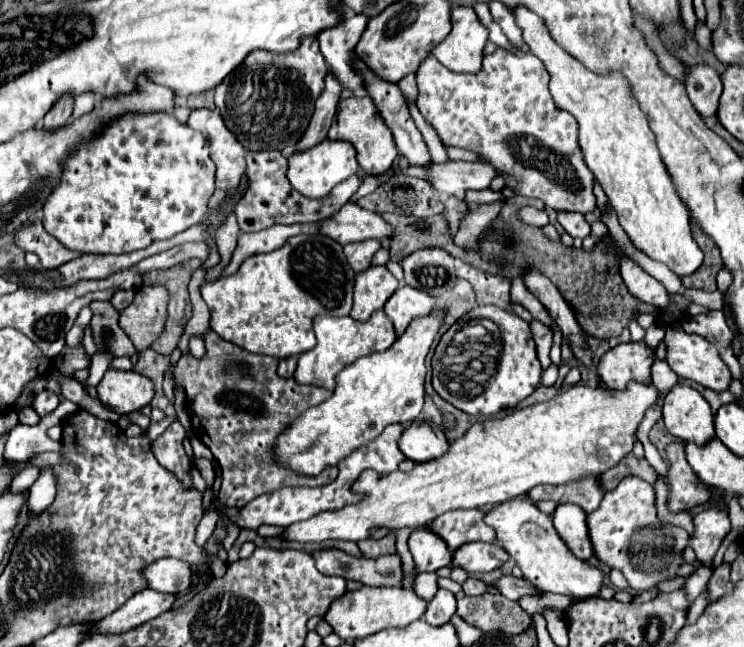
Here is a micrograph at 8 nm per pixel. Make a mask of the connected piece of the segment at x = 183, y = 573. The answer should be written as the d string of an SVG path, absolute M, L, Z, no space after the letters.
M162 558L154 562L154 566L146 568L146 580L150 582L150 588L170 594L180 594L188 590L192 586L192 574L192 564L174 558Z

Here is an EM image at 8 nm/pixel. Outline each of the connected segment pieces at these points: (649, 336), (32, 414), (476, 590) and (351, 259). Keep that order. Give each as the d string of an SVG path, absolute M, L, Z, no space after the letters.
M653 324L648 330L646 330L644 342L648 342L650 348L656 350L656 346L658 346L658 342L662 342L662 338L664 338L664 326Z
M31 407L24 408L18 414L19 421L23 424L34 426L37 425L40 421L40 417L36 414L36 411Z
M468 578L468 580L462 584L462 588L464 588L464 594L466 596L478 596L478 594L484 594L488 586L486 586L484 582L476 580L476 578Z
M362 240L362 242L350 242L344 244L344 254L348 258L348 264L356 272L364 272L370 266L370 260L374 252L380 248L378 240Z

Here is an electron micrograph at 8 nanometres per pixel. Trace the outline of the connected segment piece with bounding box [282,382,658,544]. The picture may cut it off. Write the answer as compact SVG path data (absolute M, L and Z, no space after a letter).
M630 382L628 390L604 390L604 388L588 388L588 386L572 386L552 400L528 406L524 410L516 410L504 418L492 418L484 422L476 422L462 438L454 440L446 454L440 458L414 464L410 472L394 470L394 474L386 474L384 478L366 470L354 490L364 494L364 498L356 504L344 506L342 510L322 512L306 522L296 522L288 526L282 534L284 540L296 540L302 544L314 544L324 540L366 540L374 530L400 530L400 528L420 528L438 518L448 510L458 508L480 508L486 510L494 504L512 500L520 494L526 494L530 488L538 484L566 484L588 474L604 474L612 466L616 466L634 444L636 430L644 418L644 412L654 406L658 398L656 386L644 386L638 382Z

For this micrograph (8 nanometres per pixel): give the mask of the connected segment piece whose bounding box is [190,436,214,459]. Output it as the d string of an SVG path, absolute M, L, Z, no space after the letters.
M193 436L191 437L190 441L195 458L201 457L206 457L208 459L210 459L210 457L212 457L212 459L214 458L210 449L202 442L202 440L200 440L200 438Z

